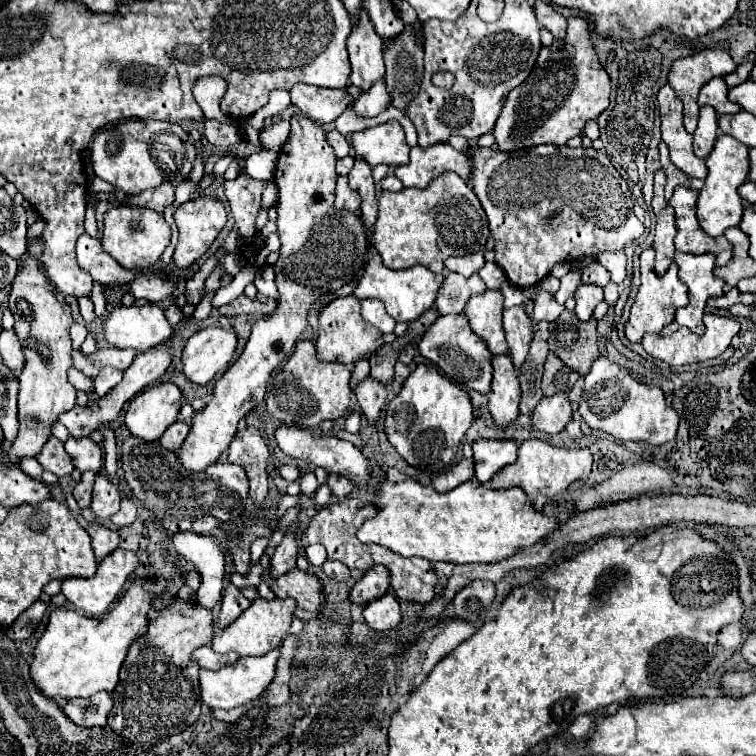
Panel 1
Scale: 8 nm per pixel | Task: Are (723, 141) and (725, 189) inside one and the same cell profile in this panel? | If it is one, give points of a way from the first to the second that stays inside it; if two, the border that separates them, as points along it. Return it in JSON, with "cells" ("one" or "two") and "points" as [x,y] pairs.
{"cells":"one","points":[[720,165]]}

